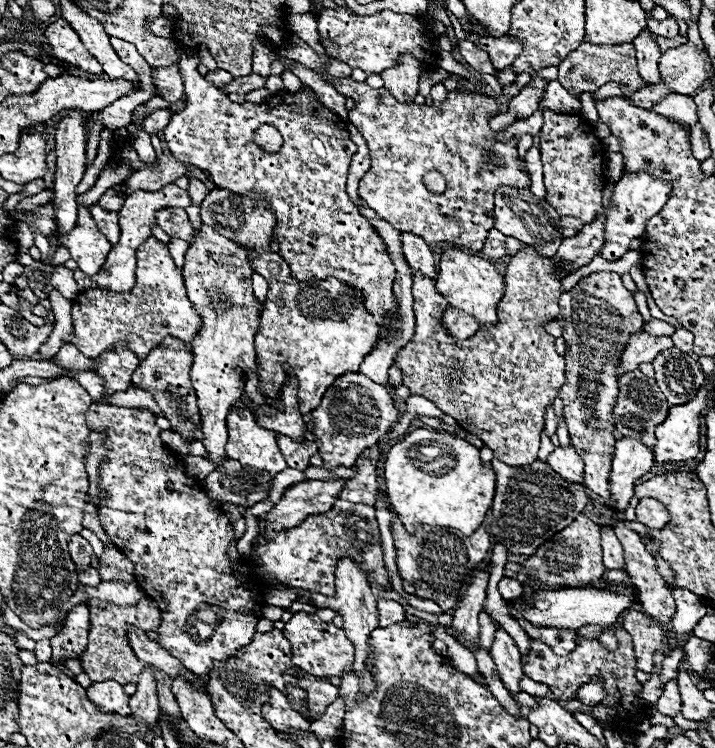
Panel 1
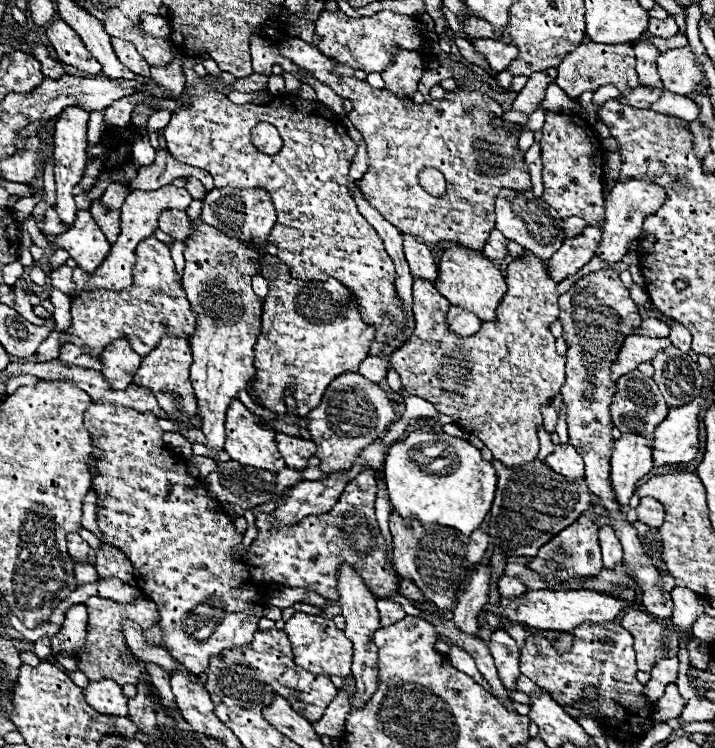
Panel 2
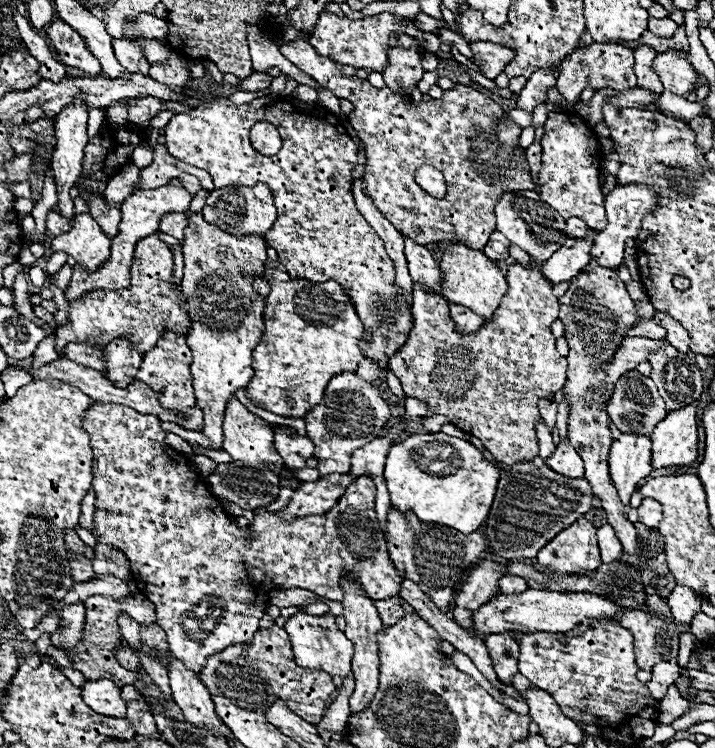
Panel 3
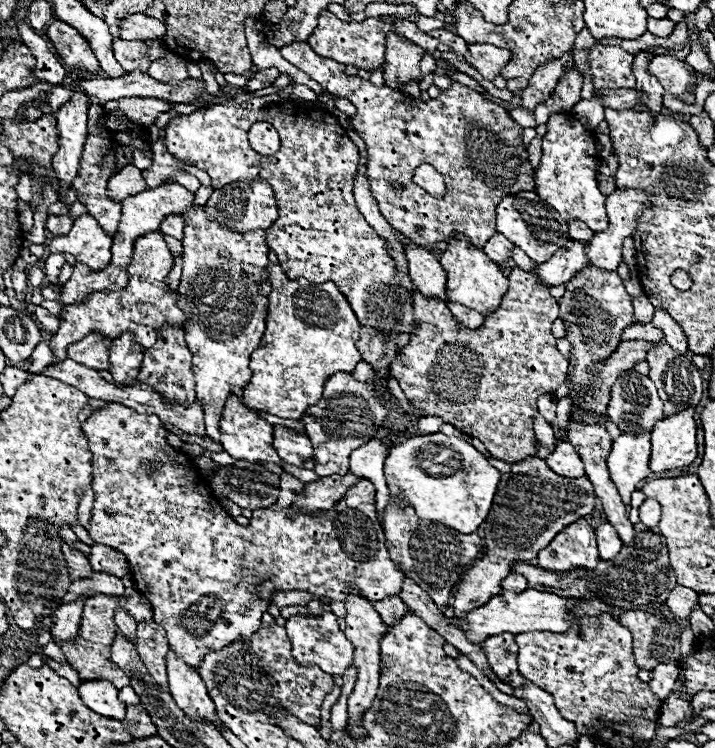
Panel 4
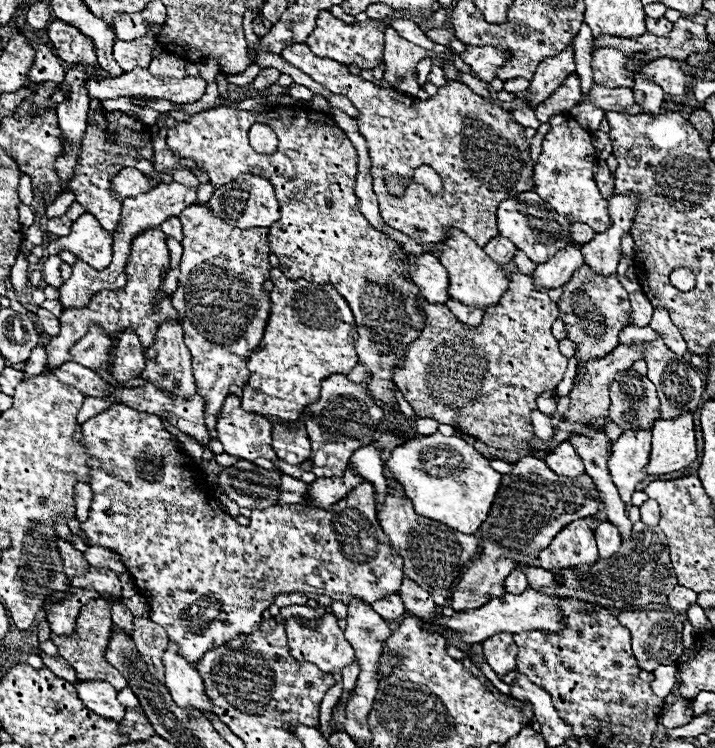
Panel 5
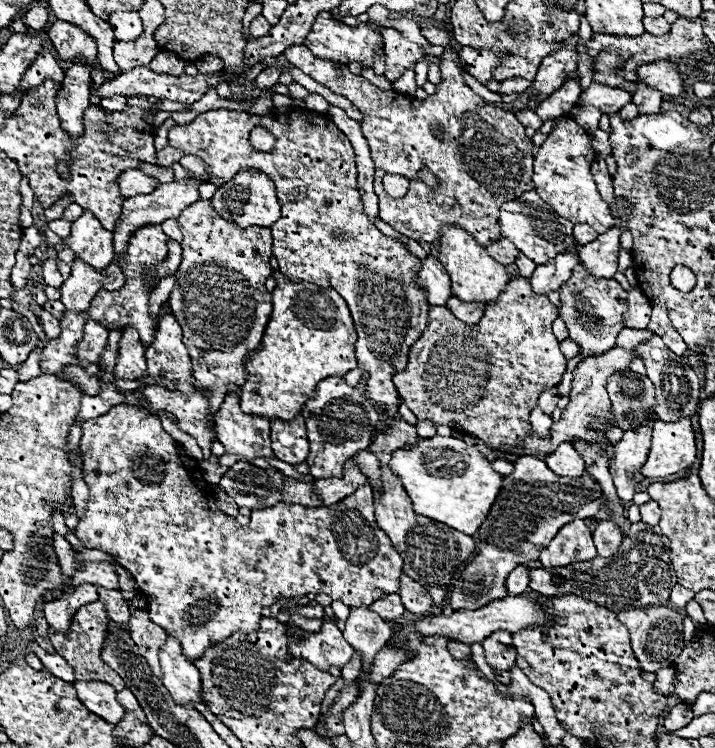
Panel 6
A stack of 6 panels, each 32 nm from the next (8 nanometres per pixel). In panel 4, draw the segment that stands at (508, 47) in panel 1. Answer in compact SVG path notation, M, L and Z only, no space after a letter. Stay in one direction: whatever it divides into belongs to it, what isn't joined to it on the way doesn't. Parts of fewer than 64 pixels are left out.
M472 44L468 46L468 54L464 56L464 60L478 70L486 80L494 80L498 76L498 72L502 70L502 66L510 60L510 52L502 50L498 46L490 46L490 44Z

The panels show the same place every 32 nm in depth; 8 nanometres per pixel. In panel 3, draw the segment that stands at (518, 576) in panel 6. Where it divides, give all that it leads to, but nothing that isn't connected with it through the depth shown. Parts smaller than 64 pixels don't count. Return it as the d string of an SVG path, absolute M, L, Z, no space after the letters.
M504 576L500 580L500 592L524 592L528 588L526 580L522 580L522 576Z

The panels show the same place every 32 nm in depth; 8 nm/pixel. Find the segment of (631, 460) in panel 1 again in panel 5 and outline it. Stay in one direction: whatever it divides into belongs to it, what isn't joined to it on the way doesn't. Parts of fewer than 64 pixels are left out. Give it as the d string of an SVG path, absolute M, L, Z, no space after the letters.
M626 430L620 440L612 442L612 454L608 468L612 480L620 492L620 498L628 504L638 482L646 478L642 468L650 456L650 430Z

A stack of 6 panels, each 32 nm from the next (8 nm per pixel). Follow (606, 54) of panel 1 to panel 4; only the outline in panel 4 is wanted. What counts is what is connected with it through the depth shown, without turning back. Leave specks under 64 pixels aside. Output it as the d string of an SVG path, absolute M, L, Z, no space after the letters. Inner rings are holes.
M594 44L590 50L594 88L634 88L632 54L614 46ZM576 68L566 70L566 74L562 76L562 80L558 82L558 88L554 90L554 94L538 104L538 108L534 108L534 116L538 124L546 124L550 114L562 114L562 112L570 112L574 104L578 104L580 98L580 88L582 88L582 76Z

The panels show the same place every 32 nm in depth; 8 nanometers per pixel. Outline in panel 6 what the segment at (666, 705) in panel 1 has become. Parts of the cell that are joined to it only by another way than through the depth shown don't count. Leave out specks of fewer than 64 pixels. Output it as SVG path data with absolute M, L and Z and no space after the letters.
M678 702L676 706L672 706L672 708L666 712L666 716L664 716L664 728L666 728L668 732L680 730L680 728L684 728L692 718L694 718L694 714L692 714L690 704Z

